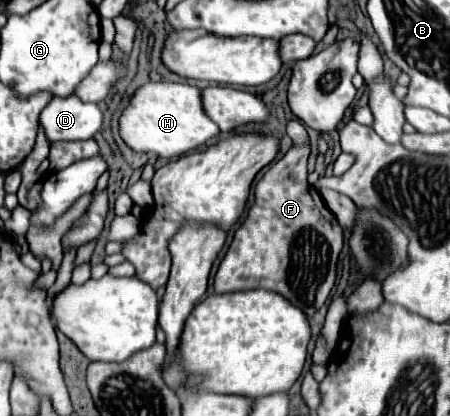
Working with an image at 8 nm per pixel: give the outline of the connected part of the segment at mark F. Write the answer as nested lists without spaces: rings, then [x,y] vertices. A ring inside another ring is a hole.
[[[291,147],[281,159],[271,163],[269,171],[255,185],[255,205],[251,205],[247,219],[235,231],[235,237],[217,269],[215,293],[247,291],[247,289],[267,289],[277,291],[311,317],[321,309],[335,285],[337,257],[343,247],[343,231],[335,215],[327,209],[325,201],[315,187],[307,181],[307,157],[309,147]]]

